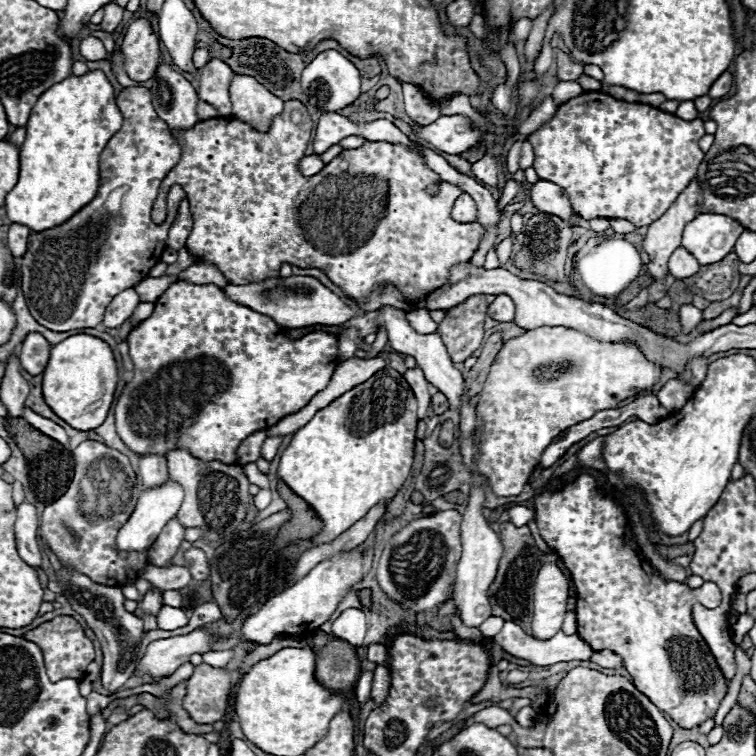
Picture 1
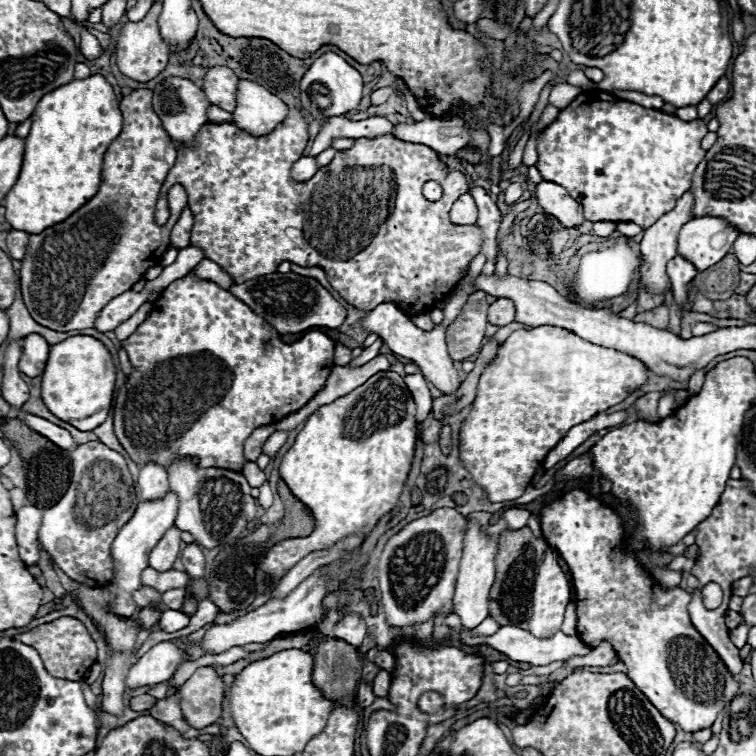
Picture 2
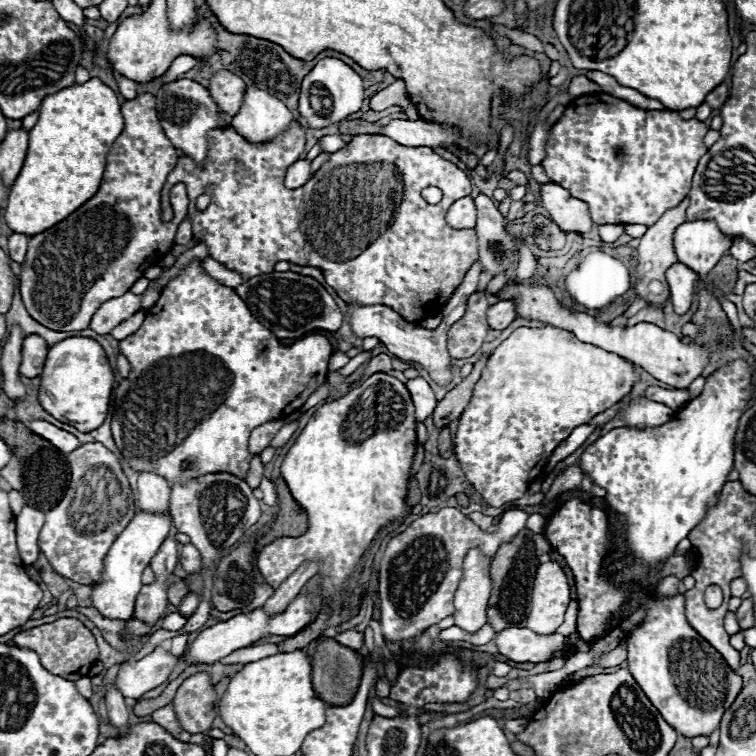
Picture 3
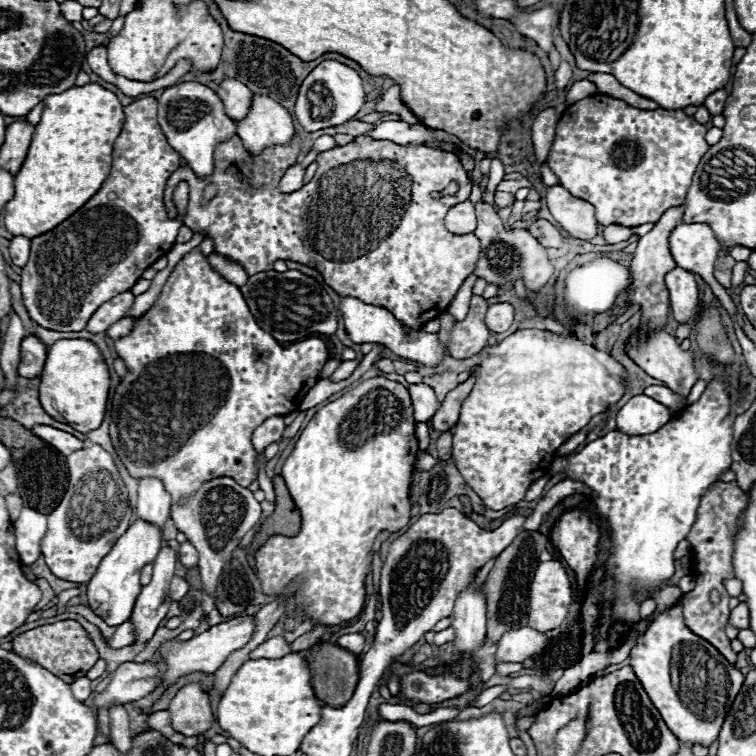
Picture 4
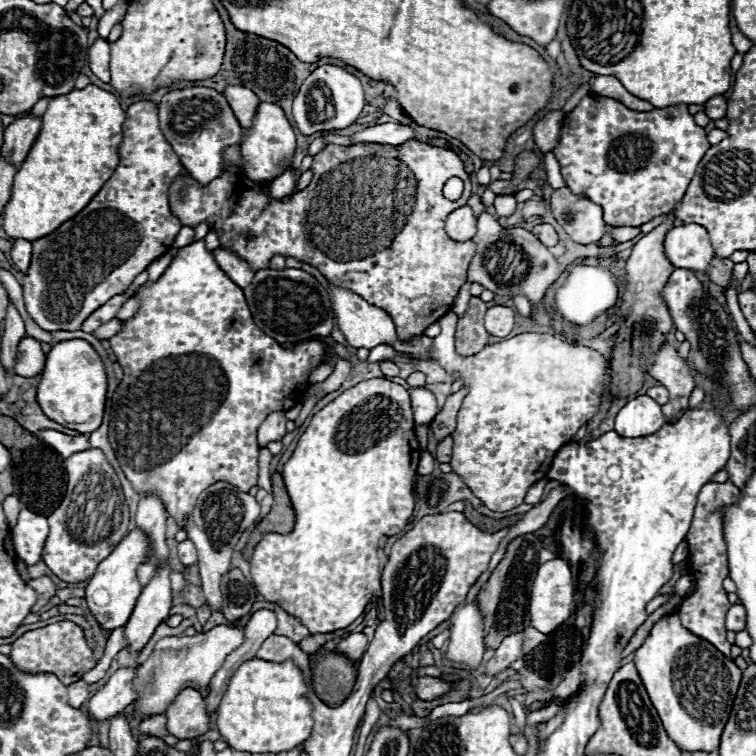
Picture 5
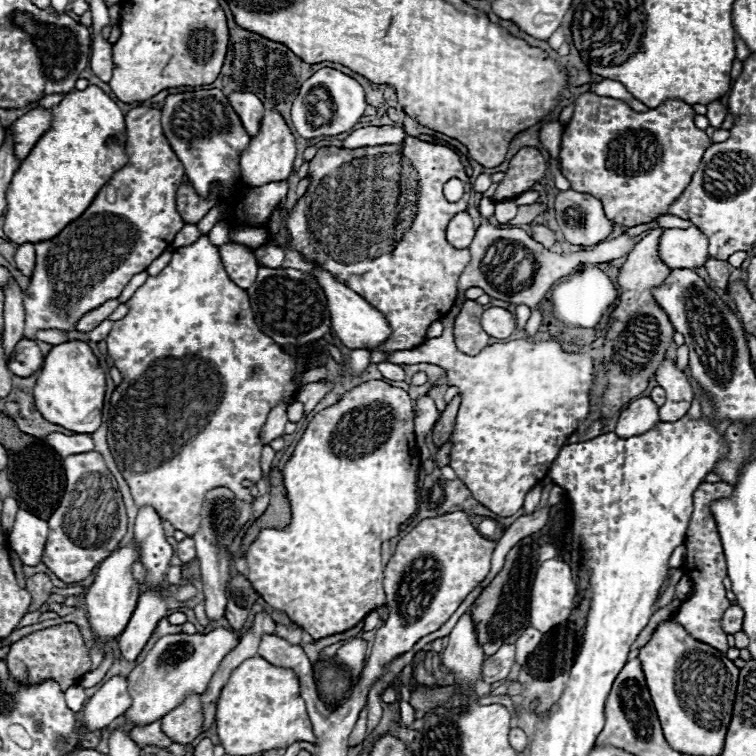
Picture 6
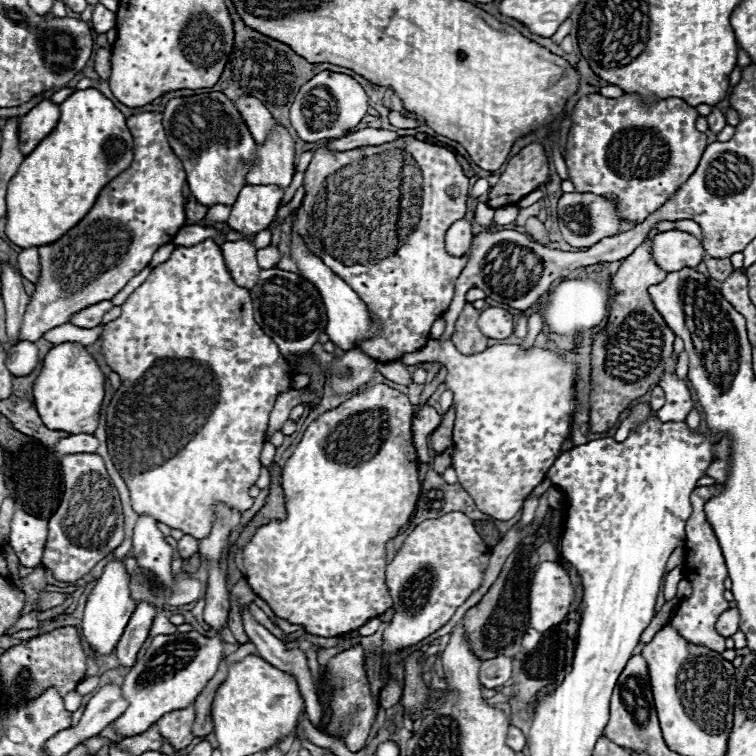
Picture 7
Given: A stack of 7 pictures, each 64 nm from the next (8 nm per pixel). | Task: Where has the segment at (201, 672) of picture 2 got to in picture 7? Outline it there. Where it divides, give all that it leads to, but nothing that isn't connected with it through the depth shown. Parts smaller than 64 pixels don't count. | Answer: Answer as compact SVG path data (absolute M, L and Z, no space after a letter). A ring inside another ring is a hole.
M188 706L184 710L176 710L172 714L164 714L164 718L160 718L156 722L162 738L174 746L176 750L186 748L192 742L192 722L194 722L194 706Z

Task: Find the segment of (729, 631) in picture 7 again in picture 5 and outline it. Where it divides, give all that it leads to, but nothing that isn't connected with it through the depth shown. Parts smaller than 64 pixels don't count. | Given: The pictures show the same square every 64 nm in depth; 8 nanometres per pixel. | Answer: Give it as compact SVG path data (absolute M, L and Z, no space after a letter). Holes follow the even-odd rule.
M740 604L730 606L728 614L726 614L726 630L730 632L740 632L746 628L746 610Z

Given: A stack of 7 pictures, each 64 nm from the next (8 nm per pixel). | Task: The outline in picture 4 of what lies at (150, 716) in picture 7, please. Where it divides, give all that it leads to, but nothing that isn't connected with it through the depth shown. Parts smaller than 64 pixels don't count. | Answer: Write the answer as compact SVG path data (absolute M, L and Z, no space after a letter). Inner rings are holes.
M236 616L228 622L222 622L218 626L212 626L210 630L198 634L198 636L192 636L190 640L186 642L178 642L176 638L172 640L164 640L162 646L154 652L154 656L150 658L150 662L160 662L164 660L168 664L168 670L164 672L164 678L160 682L160 686L164 688L164 692L174 686L182 676L188 676L188 674L194 674L194 672L202 672L202 674L214 674L226 660L228 654L232 654L234 650L240 650L250 638L252 638L252 632L256 628L256 622L254 622L254 616Z

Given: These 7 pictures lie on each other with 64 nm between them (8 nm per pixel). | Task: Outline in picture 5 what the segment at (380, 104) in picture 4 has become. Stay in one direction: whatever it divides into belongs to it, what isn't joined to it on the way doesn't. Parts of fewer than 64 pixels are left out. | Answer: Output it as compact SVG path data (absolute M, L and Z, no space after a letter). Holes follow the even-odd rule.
M392 98L392 100L388 100L388 102L386 102L386 106L384 106L384 114L388 114L388 116L396 118L400 124L408 124L408 122L410 122L410 118L406 116L406 112L398 106L396 98Z

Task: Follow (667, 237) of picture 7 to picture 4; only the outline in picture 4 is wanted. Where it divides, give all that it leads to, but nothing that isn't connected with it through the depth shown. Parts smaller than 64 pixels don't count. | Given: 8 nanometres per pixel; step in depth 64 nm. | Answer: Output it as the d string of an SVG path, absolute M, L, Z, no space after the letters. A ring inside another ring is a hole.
M678 224L670 234L670 252L676 266L700 274L720 298L722 306L734 318L736 308L732 298L724 292L724 288L714 280L712 270L714 262L720 254L720 244L714 238L714 232L708 224Z

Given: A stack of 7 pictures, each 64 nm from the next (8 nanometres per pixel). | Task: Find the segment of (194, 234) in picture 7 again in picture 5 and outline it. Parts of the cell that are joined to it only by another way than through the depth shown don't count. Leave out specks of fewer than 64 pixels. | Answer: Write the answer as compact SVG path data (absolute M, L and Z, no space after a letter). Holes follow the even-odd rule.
M182 226L182 230L178 232L172 248L184 248L184 246L188 246L188 244L192 244L192 242L194 242L194 228Z

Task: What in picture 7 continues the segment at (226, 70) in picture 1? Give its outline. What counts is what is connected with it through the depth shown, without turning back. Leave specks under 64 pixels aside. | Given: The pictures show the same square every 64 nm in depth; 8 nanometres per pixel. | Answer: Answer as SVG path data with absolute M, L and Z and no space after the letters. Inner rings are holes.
M252 96L238 98L234 104L236 104L238 112L242 114L248 130L252 132L256 144L264 144L268 134L272 134L272 130L276 128L272 114L264 108L264 104L260 100L256 100Z

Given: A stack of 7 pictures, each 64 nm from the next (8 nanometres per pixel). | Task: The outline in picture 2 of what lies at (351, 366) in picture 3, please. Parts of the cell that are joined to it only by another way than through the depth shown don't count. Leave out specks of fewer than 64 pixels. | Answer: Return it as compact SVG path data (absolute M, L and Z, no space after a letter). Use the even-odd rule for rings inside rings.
M378 338L370 348L364 348L364 352L358 356L358 358L354 358L348 366L362 366L364 362L368 362L368 360L372 360L372 358L376 358L378 354L380 354L380 346L382 346L382 340Z

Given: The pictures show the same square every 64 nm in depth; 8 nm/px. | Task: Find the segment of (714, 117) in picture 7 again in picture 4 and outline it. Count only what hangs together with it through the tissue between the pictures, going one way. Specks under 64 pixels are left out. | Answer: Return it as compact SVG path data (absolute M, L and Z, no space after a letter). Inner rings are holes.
M718 90L718 92L714 92L714 94L710 94L708 98L706 98L706 102L704 102L704 106L708 108L708 112L712 114L712 116L720 116L722 114L722 110L724 110L724 102L726 102L726 90Z

